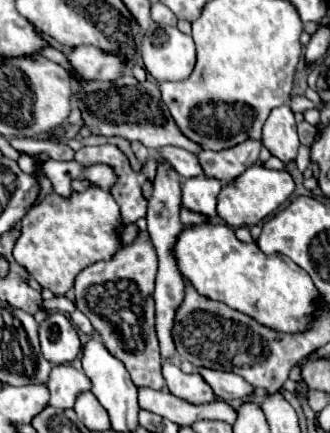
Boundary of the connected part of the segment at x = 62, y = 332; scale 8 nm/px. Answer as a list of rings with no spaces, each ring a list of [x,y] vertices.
[[[61,312],[47,314],[47,318],[39,324],[39,338],[43,356],[53,364],[73,362],[81,350],[77,330]]]

